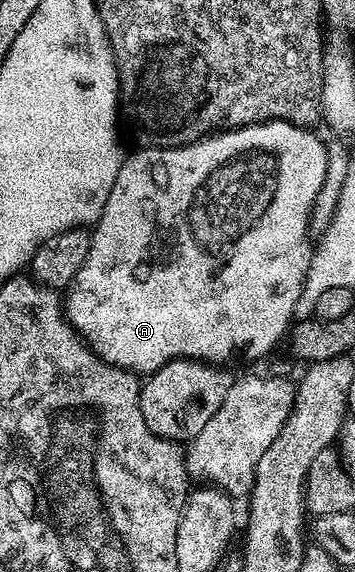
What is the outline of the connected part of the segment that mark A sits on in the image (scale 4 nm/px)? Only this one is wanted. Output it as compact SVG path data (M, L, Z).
M260 121L238 129L223 129L174 149L141 147L136 150L138 153L130 152L126 156L119 167L115 187L111 187L111 195L107 195L107 207L103 207L103 215L92 230L91 251L87 251L87 259L83 259L79 275L75 275L63 297L65 318L89 344L93 353L99 355L99 359L131 373L148 375L180 357L188 357L191 361L208 361L219 366L236 357L241 361L257 361L267 356L280 341L282 344L294 320L293 312L299 309L301 288L311 256L309 216L313 213L313 204L321 197L323 179L327 175L326 142L320 141L313 132L312 128L286 121Z

